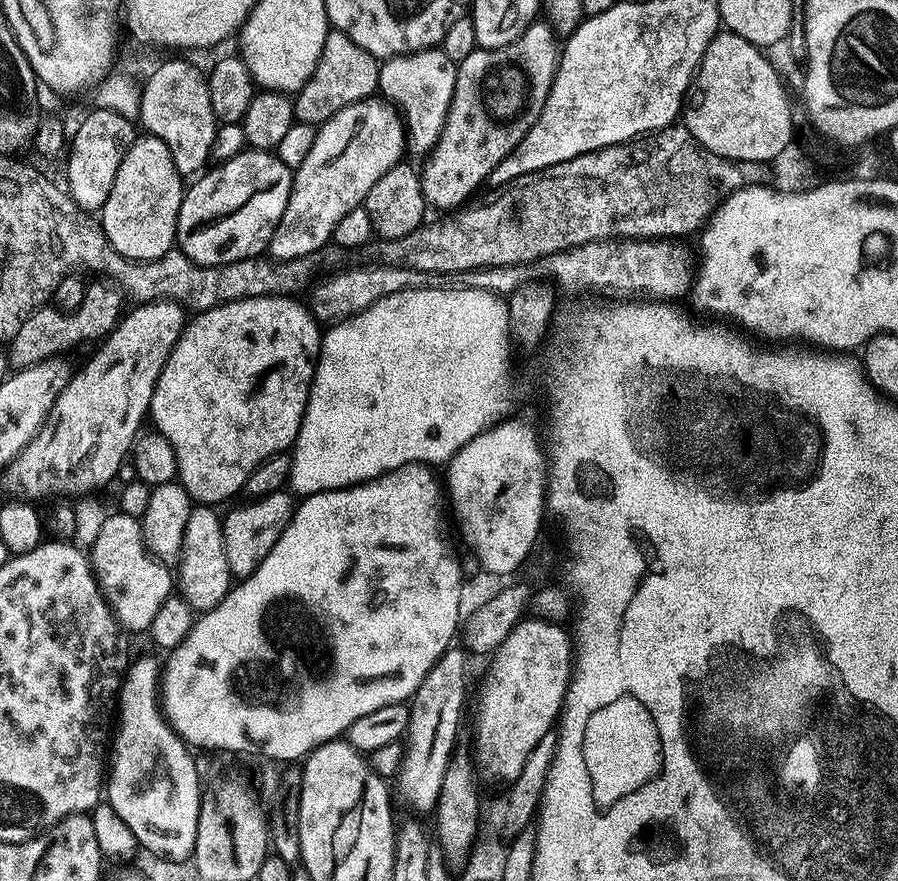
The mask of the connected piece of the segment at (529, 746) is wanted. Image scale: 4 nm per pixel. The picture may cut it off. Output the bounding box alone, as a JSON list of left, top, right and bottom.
[470,619,574,781]

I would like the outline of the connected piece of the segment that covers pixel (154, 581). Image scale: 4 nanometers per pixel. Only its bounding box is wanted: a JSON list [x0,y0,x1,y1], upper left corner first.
[90,511,174,633]

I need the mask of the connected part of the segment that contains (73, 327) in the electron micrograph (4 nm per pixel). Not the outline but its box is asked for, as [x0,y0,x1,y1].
[6,283,122,370]

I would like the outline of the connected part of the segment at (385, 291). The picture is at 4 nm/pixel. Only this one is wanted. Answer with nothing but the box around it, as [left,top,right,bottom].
[310,264,522,327]

